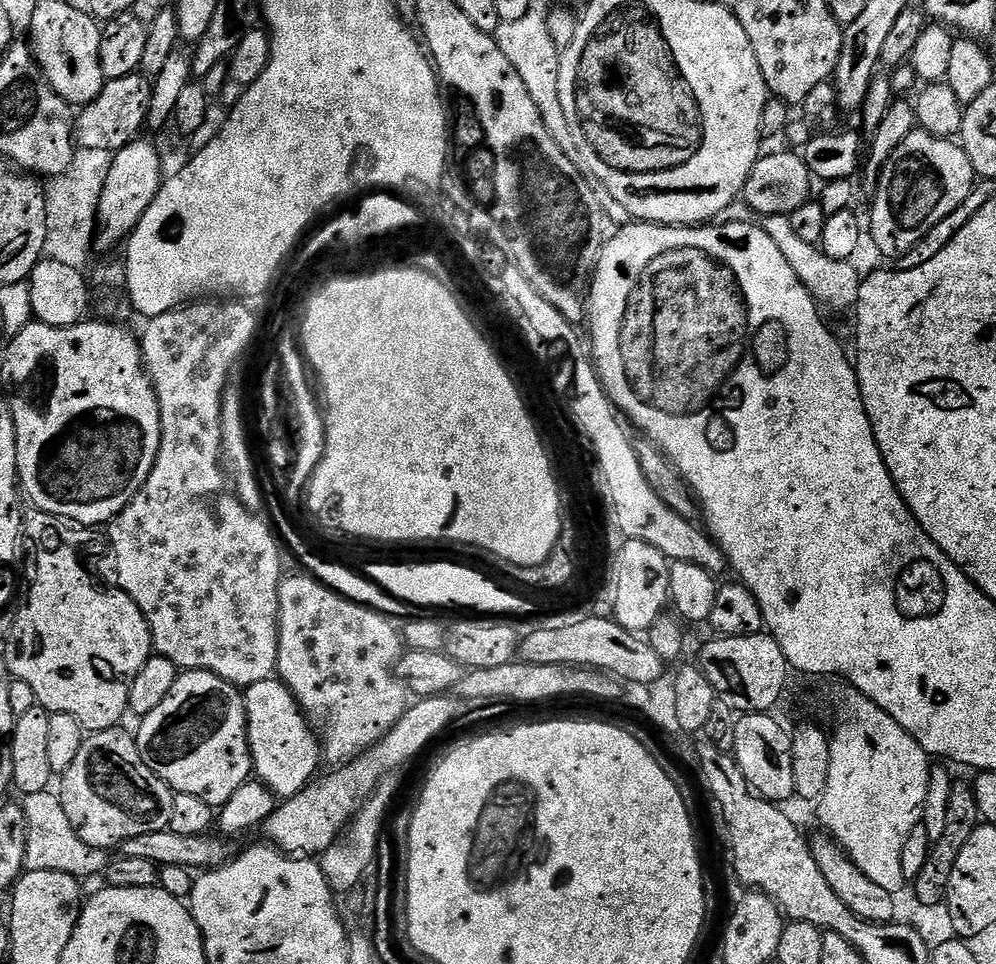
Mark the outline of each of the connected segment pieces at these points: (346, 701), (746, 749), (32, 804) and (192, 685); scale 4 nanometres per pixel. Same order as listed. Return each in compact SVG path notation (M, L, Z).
M311 574L285 575L278 590L280 607L280 641L276 671L279 679L300 703L300 711L308 718L316 734L322 737L322 748L332 760L347 762L372 748L384 739L410 707L410 696L396 676L396 664L406 645L399 627L391 624L381 611L363 604L355 604L352 598L334 592L321 584Z
M750 712L739 717L740 721L732 728L732 745L730 745L730 751L733 756L736 757L738 766L742 770L742 774L746 778L748 787L752 789L756 795L761 796L764 800L771 800L773 802L784 802L780 800L793 799L796 796L796 787L794 786L794 758L792 757L792 738L789 732L789 729L786 727L783 728L778 721L775 720L775 715L766 713L766 712Z
M52 790L24 796L21 808L26 814L27 840L24 866L27 871L53 870L54 873L66 873L83 880L91 874L102 874L108 868L112 856L105 848L96 848L78 837L66 815L59 795Z
M199 670L181 671L170 694L166 694L161 704L154 706L154 710L150 710L150 714L146 714L139 724L140 732L135 733L135 738L142 758L158 778L168 783L173 793L194 794L211 808L219 809L220 805L230 802L230 797L236 793L238 786L245 784L253 775L244 693L221 676Z

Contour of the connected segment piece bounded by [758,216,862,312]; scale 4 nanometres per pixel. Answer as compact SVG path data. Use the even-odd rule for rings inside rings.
M787 216L759 217L758 226L763 232L770 234L774 246L778 246L778 250L782 250L786 262L790 262L794 274L798 274L798 278L804 283L813 300L819 302L825 309L827 309L826 307L837 308L840 312L846 311L847 308L848 311L855 309L862 278L854 272L847 260L835 260L820 251L817 245L802 242L802 238L798 238L798 234L794 234L794 226L790 226Z

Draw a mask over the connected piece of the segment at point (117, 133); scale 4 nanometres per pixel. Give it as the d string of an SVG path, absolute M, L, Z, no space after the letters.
M133 74L107 81L93 104L85 104L79 109L78 119L74 124L74 139L80 148L106 150L117 153L129 142L141 135L140 127L145 127L148 119L148 107L152 97L152 80L143 74Z

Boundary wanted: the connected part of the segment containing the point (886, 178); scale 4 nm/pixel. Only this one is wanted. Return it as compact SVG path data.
M923 130L911 132L892 151L888 161L884 163L884 169L880 171L880 179L874 185L876 197L872 200L870 221L874 241L878 242L882 256L898 258L906 254L910 246L914 246L914 242L918 242L927 232L934 230L934 226L938 226L938 222L942 222L946 214L953 212L964 201L977 179L970 158L955 139L943 140L942 137Z

